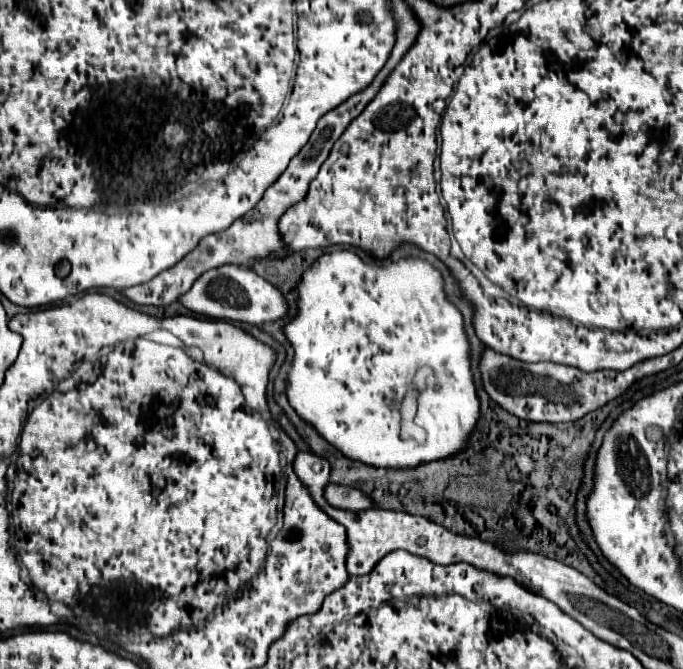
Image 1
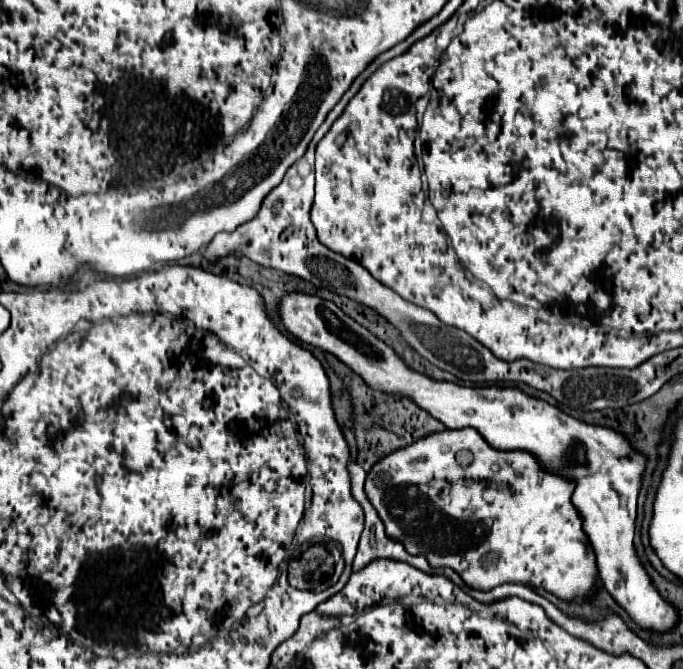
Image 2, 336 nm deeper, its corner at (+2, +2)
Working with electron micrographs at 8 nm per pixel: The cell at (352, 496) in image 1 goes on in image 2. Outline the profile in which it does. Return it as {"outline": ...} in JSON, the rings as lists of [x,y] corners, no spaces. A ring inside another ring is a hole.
{"outline":[[[465,428],[465,430],[445,430],[439,432],[437,436],[429,436],[429,440],[419,440],[417,444],[411,444],[409,448],[403,450],[395,450],[393,454],[385,456],[383,460],[379,460],[371,472],[367,474],[367,482],[365,482],[365,494],[369,498],[369,502],[373,504],[373,508],[377,510],[379,518],[385,524],[385,532],[389,538],[395,538],[399,542],[405,544],[409,554],[421,554],[425,556],[435,568],[437,566],[449,566],[453,568],[463,580],[465,584],[473,586],[473,588],[481,588],[481,590],[491,590],[497,584],[505,584],[505,582],[521,582],[521,584],[531,584],[537,588],[545,588],[549,592],[553,592],[559,598],[565,600],[575,600],[575,598],[583,598],[593,594],[595,590],[595,578],[597,578],[597,568],[595,568],[595,554],[581,530],[581,518],[577,516],[577,510],[571,504],[571,494],[573,494],[573,484],[561,476],[553,476],[549,472],[545,472],[543,468],[539,468],[537,460],[533,460],[533,456],[529,456],[527,452],[501,452],[495,448],[489,448],[489,444],[483,440],[481,434],[473,432],[473,428]],[[461,450],[471,450],[473,454],[473,462],[463,468],[461,464],[457,464],[457,454]],[[435,478],[439,480],[447,480],[449,486],[439,488],[437,484],[429,484]]]}

